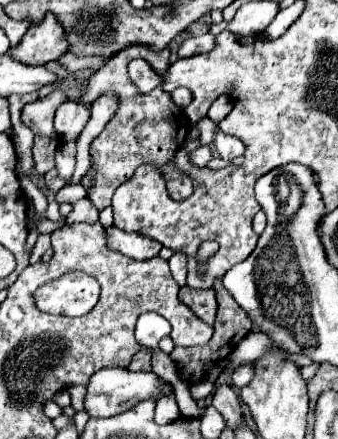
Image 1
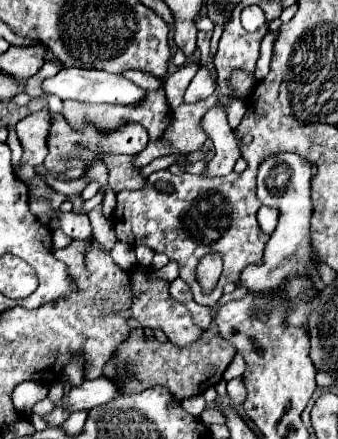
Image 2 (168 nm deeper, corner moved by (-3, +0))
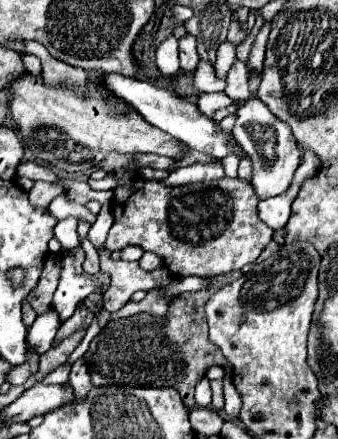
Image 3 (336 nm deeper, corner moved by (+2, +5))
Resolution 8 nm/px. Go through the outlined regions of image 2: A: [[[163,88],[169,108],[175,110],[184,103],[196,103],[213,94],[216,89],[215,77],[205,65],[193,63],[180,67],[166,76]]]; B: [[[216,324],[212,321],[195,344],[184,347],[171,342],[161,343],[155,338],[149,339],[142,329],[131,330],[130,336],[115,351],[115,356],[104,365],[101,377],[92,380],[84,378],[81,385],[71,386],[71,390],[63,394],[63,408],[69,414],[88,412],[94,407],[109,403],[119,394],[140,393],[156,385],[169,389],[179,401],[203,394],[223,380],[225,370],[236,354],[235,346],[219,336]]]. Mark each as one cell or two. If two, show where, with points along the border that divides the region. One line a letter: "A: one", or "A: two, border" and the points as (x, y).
A: two, border (199, 65), (186, 87), (183, 96), (184, 101)
B: two, border (102, 376), (104, 375), (111, 379), (120, 393)

